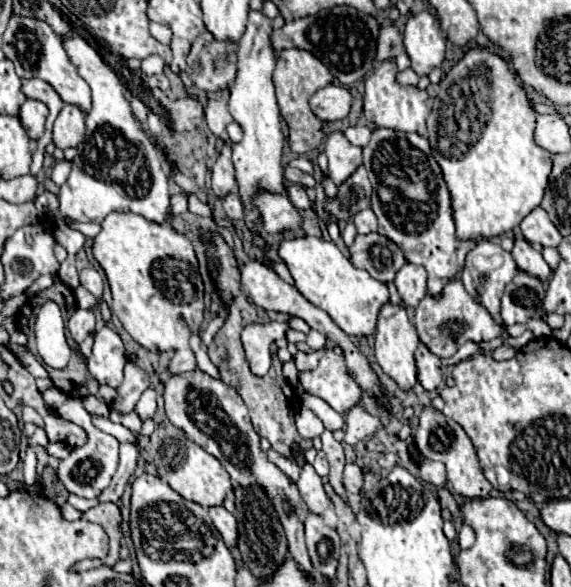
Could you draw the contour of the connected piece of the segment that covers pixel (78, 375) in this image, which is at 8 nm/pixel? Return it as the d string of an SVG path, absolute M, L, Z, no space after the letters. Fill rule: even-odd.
M70 361L64 369L48 367L48 373L50 373L50 379L54 381L54 385L64 393L68 393L68 389L72 389L72 391L76 391L78 397L86 397L90 393L96 393L96 389L98 389L98 383L86 371L84 363Z

